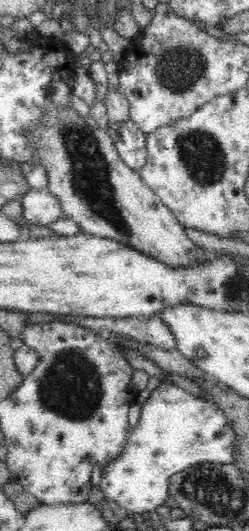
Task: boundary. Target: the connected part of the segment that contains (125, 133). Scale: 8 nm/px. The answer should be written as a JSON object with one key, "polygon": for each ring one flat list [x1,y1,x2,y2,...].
{"polygon":[[108,119,108,133,116,146,120,159,134,171,139,171,146,163,146,133,131,120,114,123]]}

